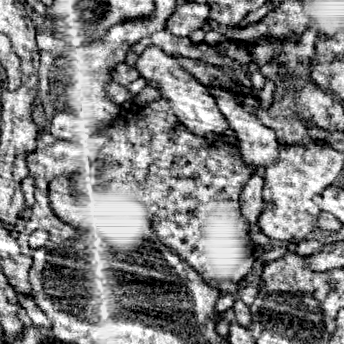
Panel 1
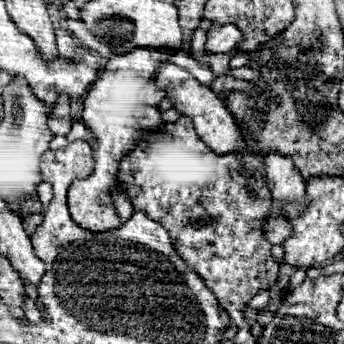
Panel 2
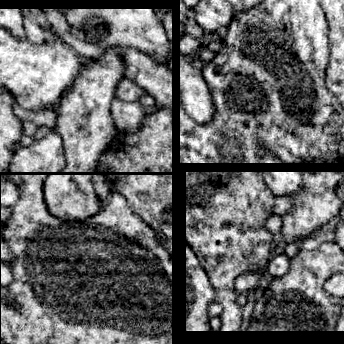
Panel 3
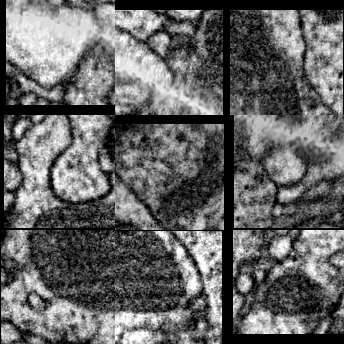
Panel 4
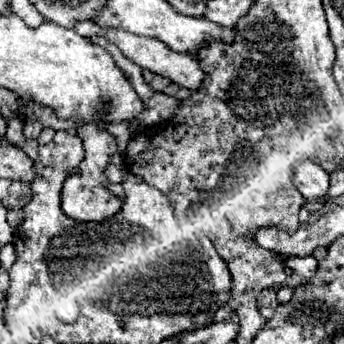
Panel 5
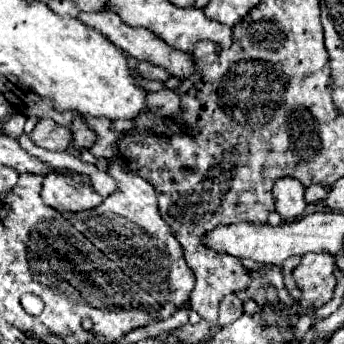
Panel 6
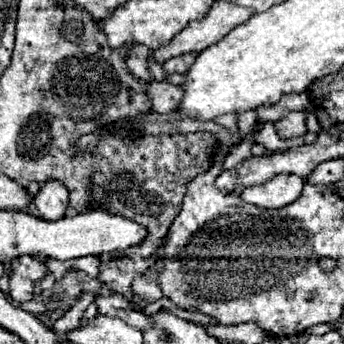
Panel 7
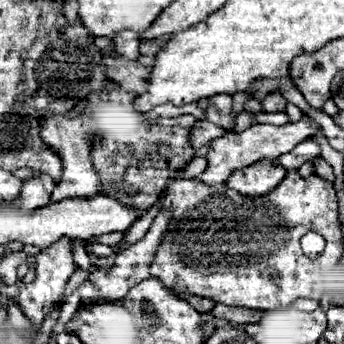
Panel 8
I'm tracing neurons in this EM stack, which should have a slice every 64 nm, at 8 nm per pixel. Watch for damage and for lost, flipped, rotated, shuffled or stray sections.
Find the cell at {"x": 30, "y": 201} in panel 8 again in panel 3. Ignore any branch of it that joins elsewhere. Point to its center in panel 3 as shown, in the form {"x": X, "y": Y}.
{"x": 285, "y": 179}

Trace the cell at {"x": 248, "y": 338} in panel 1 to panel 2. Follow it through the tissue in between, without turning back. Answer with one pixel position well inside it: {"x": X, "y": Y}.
{"x": 216, "y": 206}

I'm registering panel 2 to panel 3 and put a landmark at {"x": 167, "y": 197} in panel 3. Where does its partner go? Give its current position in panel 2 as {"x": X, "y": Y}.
{"x": 191, "y": 205}

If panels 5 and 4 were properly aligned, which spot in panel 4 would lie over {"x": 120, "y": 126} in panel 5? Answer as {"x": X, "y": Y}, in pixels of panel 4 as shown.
{"x": 111, "y": 99}

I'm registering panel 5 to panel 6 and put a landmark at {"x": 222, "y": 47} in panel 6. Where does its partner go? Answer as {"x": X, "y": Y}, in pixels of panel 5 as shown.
{"x": 228, "y": 48}

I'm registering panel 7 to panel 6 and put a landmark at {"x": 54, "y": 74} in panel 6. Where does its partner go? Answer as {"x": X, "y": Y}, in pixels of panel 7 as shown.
{"x": 285, "y": 67}

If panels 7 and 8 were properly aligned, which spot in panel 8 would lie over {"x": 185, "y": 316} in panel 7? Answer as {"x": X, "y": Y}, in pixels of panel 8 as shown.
{"x": 171, "y": 299}

